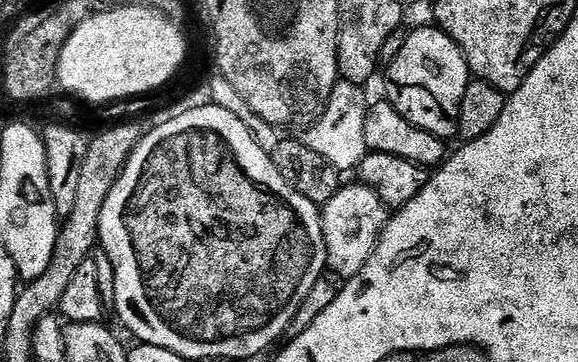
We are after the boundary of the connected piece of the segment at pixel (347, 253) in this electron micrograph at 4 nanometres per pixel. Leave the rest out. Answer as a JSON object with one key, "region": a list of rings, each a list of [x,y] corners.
{"region":[[[357,181],[351,187],[342,185],[334,197],[320,207],[322,212],[322,228],[326,242],[326,266],[339,275],[339,280],[352,278],[372,257],[378,244],[378,238],[386,227],[388,209],[380,197],[372,189],[368,189]]]}

